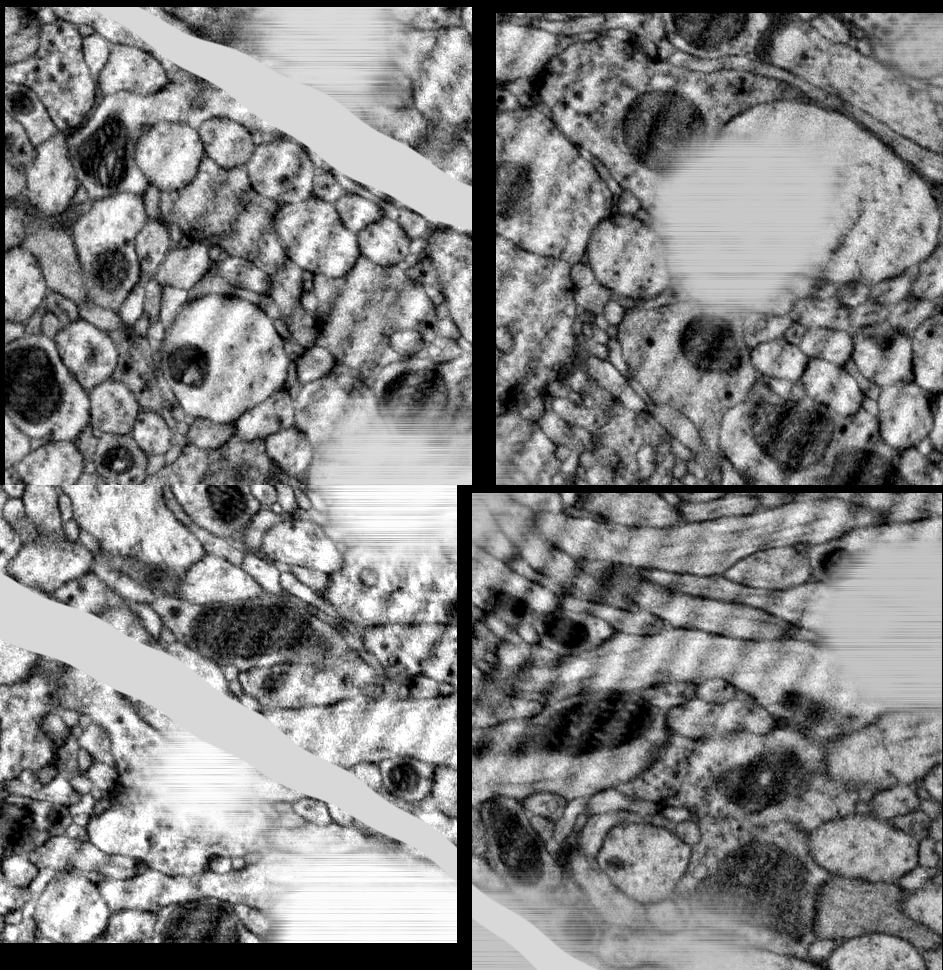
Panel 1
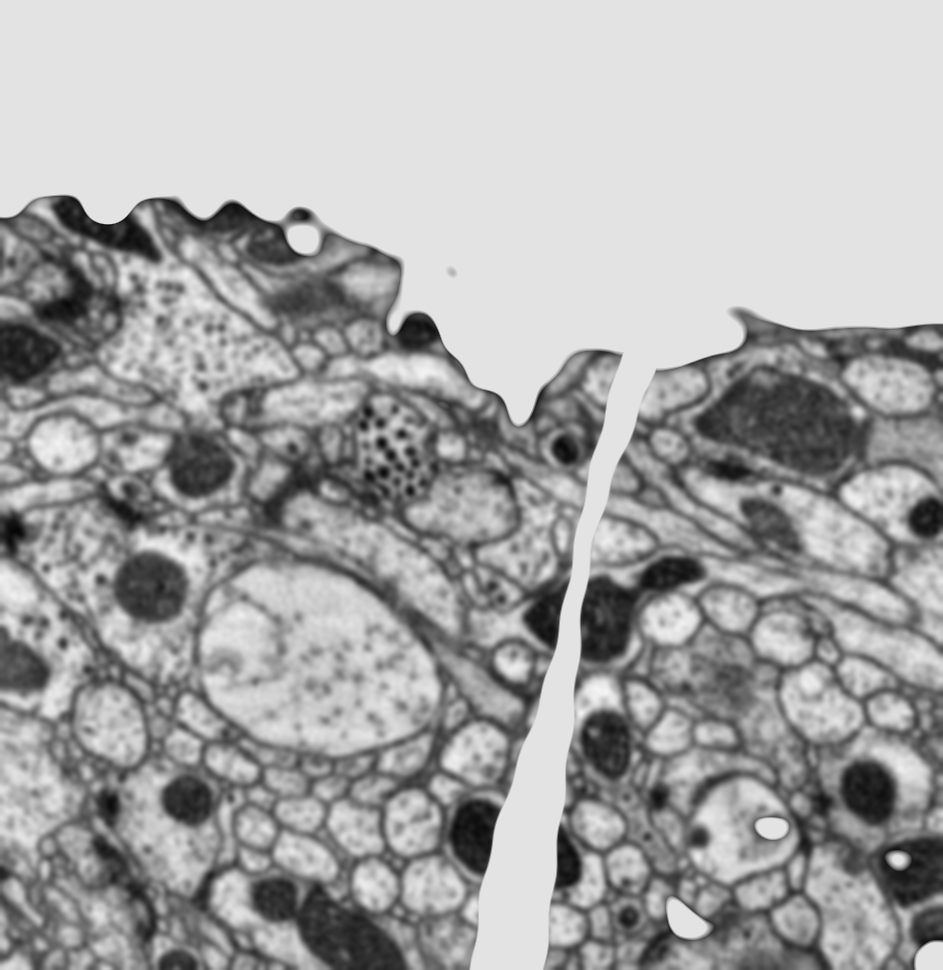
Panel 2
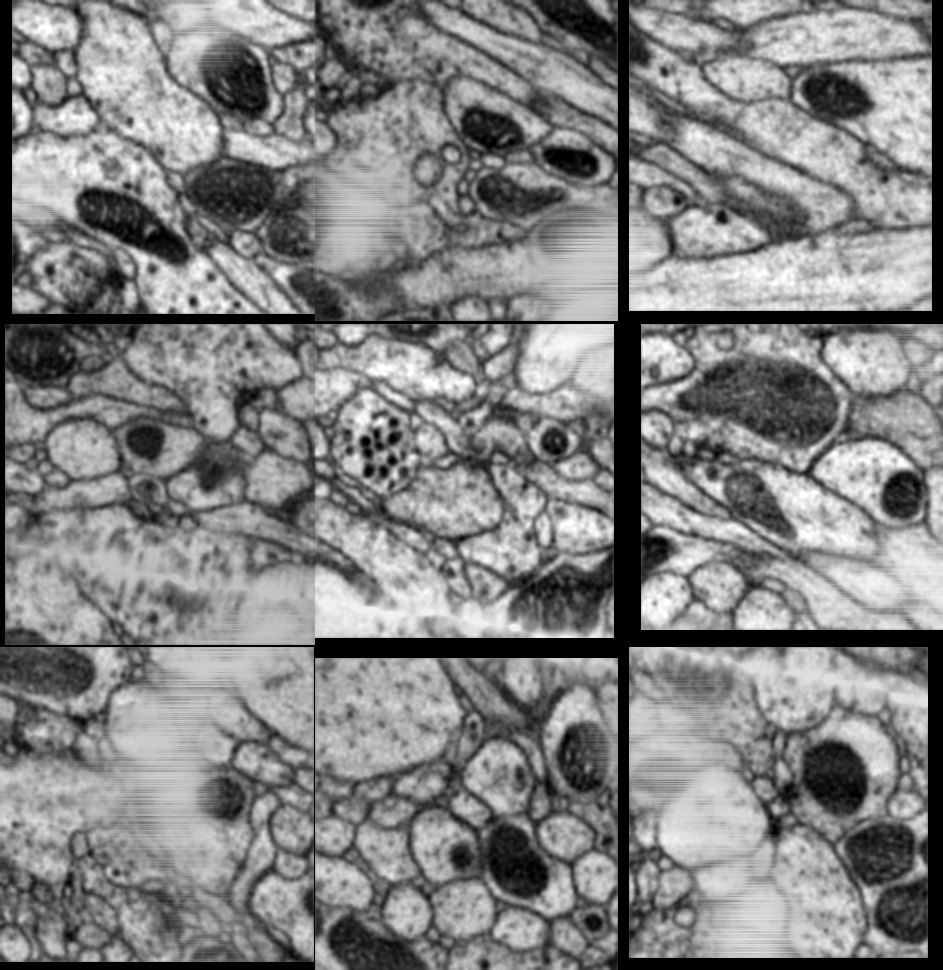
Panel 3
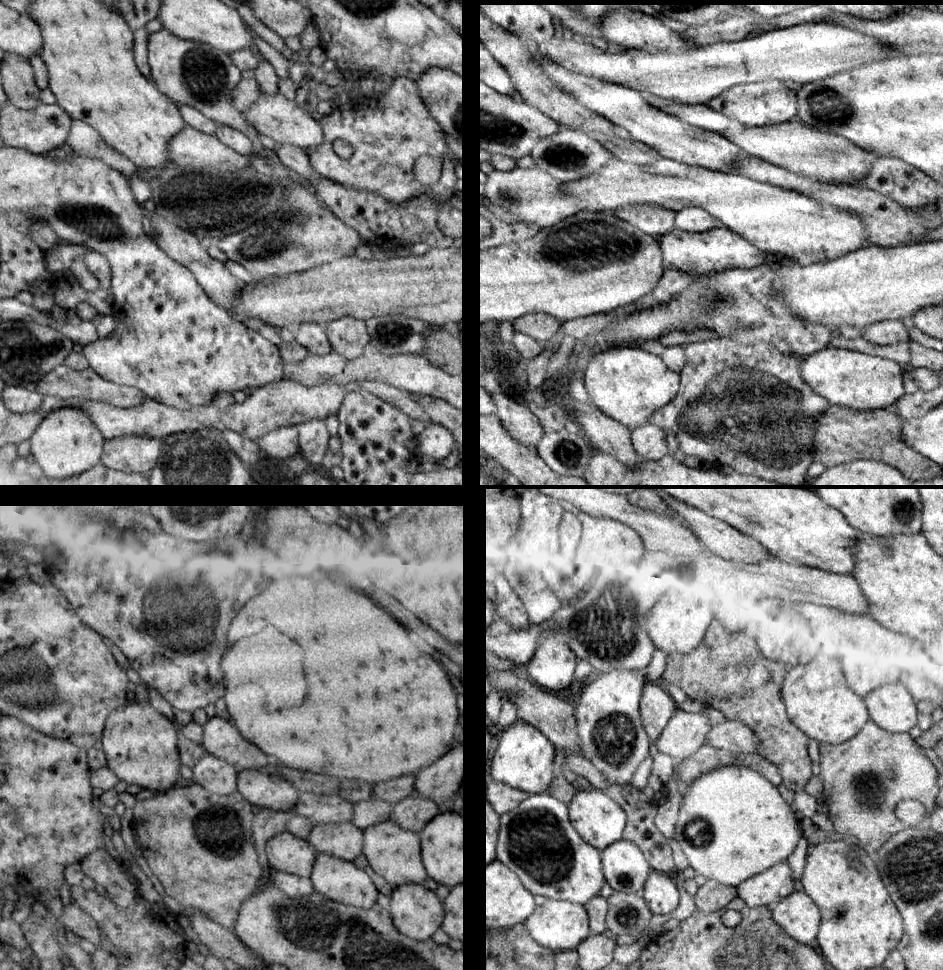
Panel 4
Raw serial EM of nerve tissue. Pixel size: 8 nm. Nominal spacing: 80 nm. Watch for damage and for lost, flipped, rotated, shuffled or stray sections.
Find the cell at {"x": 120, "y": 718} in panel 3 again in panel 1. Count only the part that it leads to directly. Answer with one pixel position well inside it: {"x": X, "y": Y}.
{"x": 628, "y": 258}

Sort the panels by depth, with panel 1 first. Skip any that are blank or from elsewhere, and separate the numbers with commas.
1, 4, 2, 3

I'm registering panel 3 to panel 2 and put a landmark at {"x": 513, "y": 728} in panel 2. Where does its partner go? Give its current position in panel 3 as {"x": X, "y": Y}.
{"x": 530, "y": 744}

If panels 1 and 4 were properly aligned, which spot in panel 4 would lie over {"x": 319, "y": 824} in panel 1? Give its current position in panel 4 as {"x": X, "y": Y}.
{"x": 318, "y": 353}

